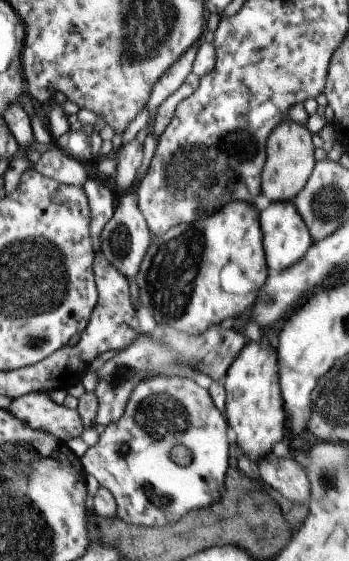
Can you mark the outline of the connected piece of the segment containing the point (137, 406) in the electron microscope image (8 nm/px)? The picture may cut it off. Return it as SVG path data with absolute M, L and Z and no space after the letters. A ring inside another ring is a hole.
M174 375L150 377L136 385L123 417L106 426L98 442L81 458L83 470L113 493L118 503L118 516L123 521L147 527L171 526L195 509L215 505L219 499L229 459L225 437L228 423L225 420L221 412L217 411L211 391L201 387L192 378ZM179 445L189 449L189 465L177 465L171 459L171 451Z

